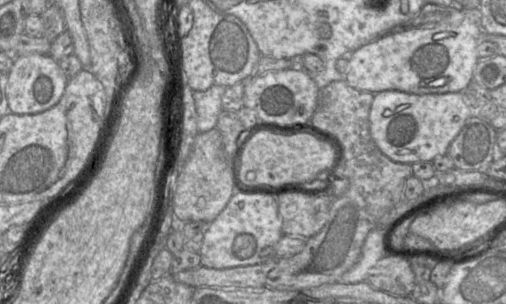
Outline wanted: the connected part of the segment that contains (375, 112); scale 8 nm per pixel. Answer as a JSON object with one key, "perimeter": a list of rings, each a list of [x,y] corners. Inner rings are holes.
{"perimeter":[[[396,90],[374,94],[369,115],[370,134],[380,150],[391,160],[412,165],[415,162],[432,162],[437,156],[445,155],[454,138],[461,131],[473,109],[465,102],[461,92],[442,94],[410,94]]]}

